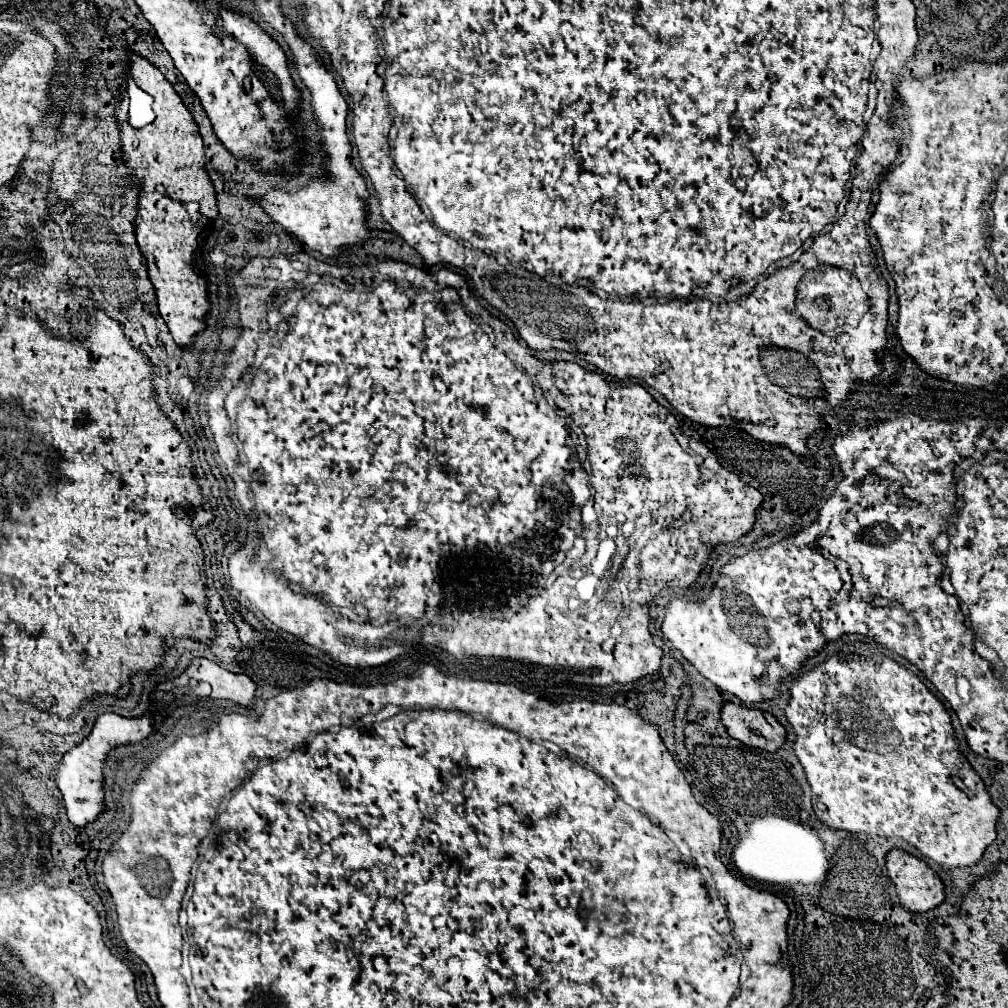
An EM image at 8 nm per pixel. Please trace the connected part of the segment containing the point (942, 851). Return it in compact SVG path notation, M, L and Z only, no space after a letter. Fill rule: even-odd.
M847 654L845 658L831 656L825 662L813 666L809 672L793 678L789 690L791 690L791 698L789 698L789 704L785 708L785 716L795 730L795 756L799 758L799 764L805 770L807 782L811 784L813 802L821 804L821 806L813 806L819 822L823 822L829 828L847 830L853 834L865 832L865 834L875 834L875 836L885 836L885 838L901 838L901 840L909 842L911 846L915 846L923 856L935 860L939 866L945 866L949 870L973 866L983 856L985 848L997 836L995 834L995 822L997 822L999 810L995 808L995 804L991 804L991 798L987 796L987 790L983 788L983 780L979 784L979 776L975 774L975 770L971 768L971 764L965 758L959 758L959 764L955 768L951 768L943 762L941 754L957 750L951 718L949 718L949 712L945 710L945 706L939 702L939 698L929 692L929 688L919 680L919 676L915 672L901 666L899 662L895 662L889 656L881 656L879 662L875 658L861 656L861 654Z

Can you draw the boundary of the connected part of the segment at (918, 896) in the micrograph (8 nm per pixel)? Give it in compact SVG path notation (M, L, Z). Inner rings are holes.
M891 850L887 854L887 870L905 910L919 914L943 902L943 884L923 860L901 850Z

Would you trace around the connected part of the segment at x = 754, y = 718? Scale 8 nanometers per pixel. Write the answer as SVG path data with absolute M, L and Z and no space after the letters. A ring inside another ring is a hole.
M723 702L721 722L727 728L729 736L735 740L775 752L783 746L785 728L775 720L771 712L761 712L757 708L747 708L733 702Z

